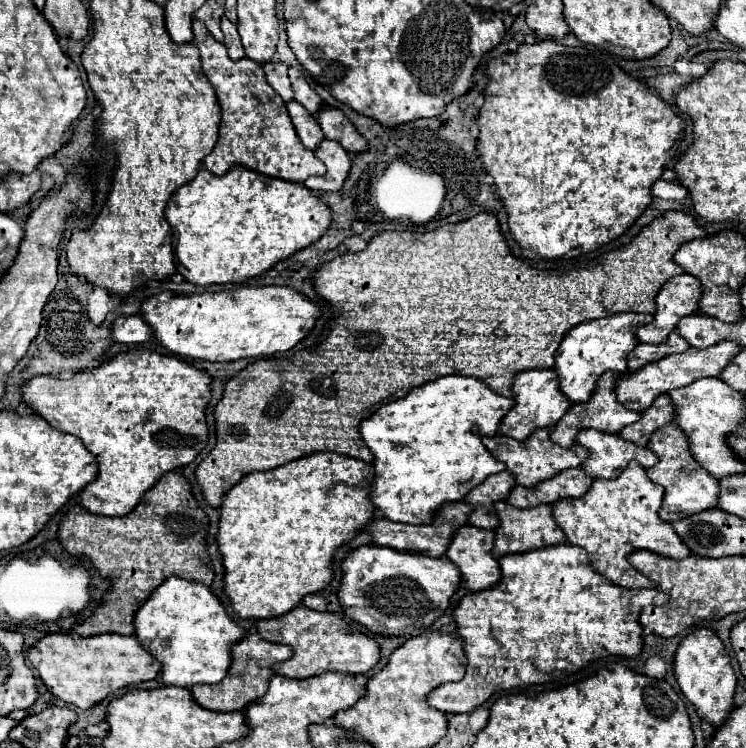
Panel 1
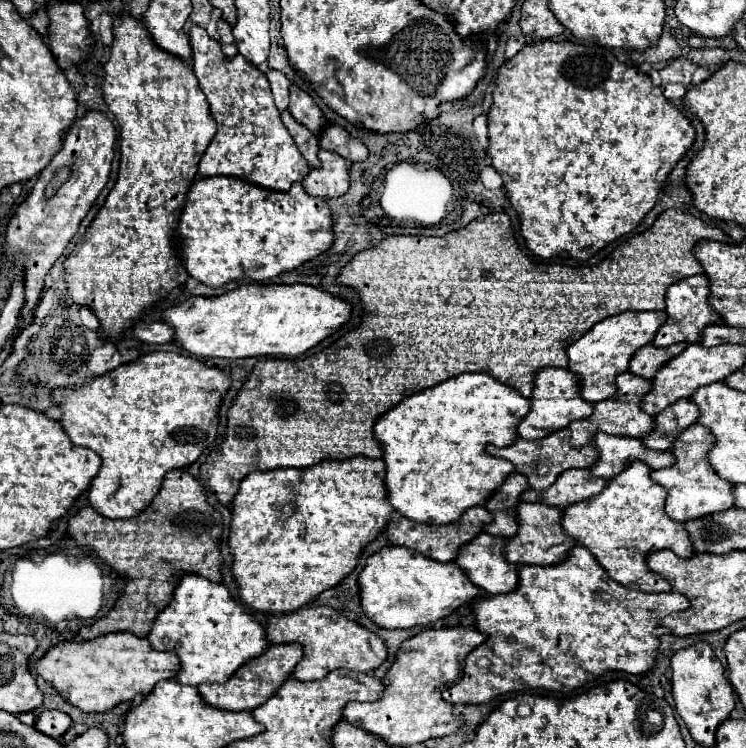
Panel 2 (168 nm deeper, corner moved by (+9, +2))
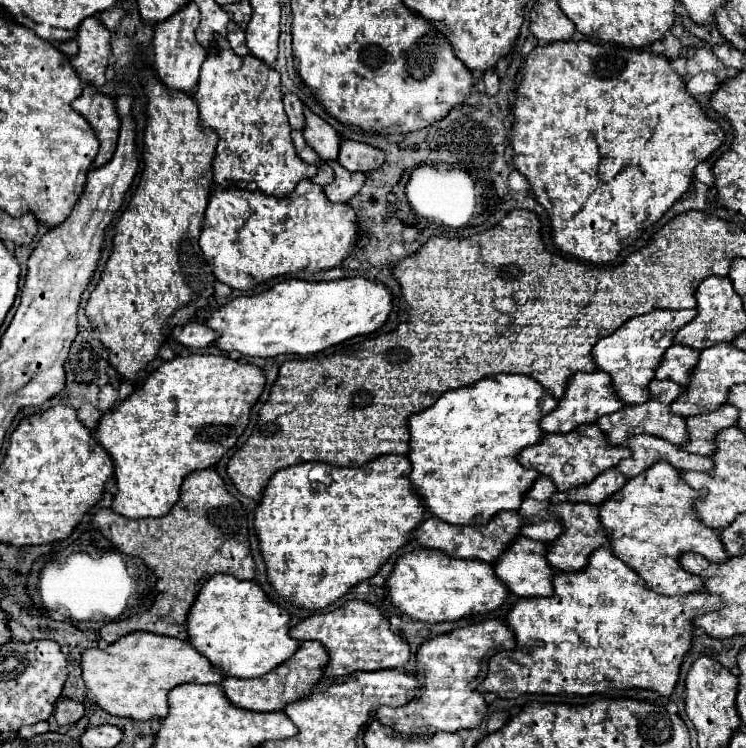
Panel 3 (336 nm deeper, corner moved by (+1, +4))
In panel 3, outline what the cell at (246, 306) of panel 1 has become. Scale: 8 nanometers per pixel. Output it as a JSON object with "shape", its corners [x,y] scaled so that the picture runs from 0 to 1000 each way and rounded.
{"shape":[[[487,369],[444,377],[379,374],[350,393],[310,401],[288,414],[277,433],[296,447],[288,463],[302,471],[318,468],[326,476],[350,479],[374,473],[412,476],[508,441],[527,414],[524,401],[527,393],[516,380]]]}

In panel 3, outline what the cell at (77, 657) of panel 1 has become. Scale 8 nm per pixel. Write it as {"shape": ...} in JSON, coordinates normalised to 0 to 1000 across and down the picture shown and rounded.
{"shape":[[[200,845],[170,848],[141,869],[114,869],[109,893],[117,914],[117,933],[151,957],[178,963],[221,960],[221,955],[227,955],[224,928],[240,914],[296,914],[302,909],[296,896],[286,896],[280,882],[272,874],[264,874],[251,856],[221,853]]]}

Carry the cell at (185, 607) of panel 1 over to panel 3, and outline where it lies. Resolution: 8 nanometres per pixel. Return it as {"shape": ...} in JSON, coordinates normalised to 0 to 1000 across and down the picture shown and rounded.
{"shape":[[[288,767],[275,778],[251,826],[253,861],[315,906],[345,906],[387,882],[401,866],[401,856],[387,850],[387,840],[387,818],[369,807],[345,778],[304,767]]]}

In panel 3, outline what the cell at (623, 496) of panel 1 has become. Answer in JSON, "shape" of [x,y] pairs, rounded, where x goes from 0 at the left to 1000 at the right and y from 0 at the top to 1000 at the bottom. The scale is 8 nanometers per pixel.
{"shape":[[[881,618],[859,636],[846,639],[822,666],[803,676],[806,701],[819,711],[819,738],[849,759],[865,775],[867,786],[881,794],[910,797],[942,789],[942,775],[910,757],[910,746],[918,738],[934,738],[961,754],[977,749],[964,714],[934,693],[929,679],[934,666],[940,666],[940,660],[913,644],[913,631],[905,623]]]}

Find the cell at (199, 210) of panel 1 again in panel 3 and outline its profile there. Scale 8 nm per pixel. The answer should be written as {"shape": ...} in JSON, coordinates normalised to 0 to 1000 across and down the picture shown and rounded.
{"shape":[[[417,241],[398,246],[393,259],[382,265],[334,257],[334,254],[299,254],[291,251],[275,281],[275,297],[267,318],[275,348],[286,356],[286,366],[294,377],[318,385],[336,388],[363,372],[387,366],[387,364],[430,364],[454,356],[473,334],[479,324],[479,286],[468,273],[446,273],[436,262],[433,251]]]}

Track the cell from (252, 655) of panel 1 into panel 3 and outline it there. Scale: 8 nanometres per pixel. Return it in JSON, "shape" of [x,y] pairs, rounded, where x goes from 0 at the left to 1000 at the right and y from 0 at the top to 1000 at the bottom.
{"shape":[[[403,858],[401,869],[377,890],[363,896],[361,901],[350,906],[336,906],[336,909],[323,909],[323,906],[302,906],[299,909],[299,922],[304,933],[320,944],[331,947],[339,952],[374,952],[382,949],[385,941],[398,939],[420,925],[420,917],[433,909],[433,896],[441,888],[441,874],[430,858]]]}

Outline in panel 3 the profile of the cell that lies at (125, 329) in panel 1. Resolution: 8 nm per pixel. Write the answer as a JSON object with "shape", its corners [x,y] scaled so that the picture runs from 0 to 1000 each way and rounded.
{"shape":[[[253,430],[248,436],[232,439],[232,452],[253,465],[277,465],[291,455],[291,444],[275,430]]]}

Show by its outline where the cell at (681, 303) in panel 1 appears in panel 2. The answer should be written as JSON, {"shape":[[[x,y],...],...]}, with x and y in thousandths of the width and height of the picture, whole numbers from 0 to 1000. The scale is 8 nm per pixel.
{"shape":[[[934,366],[926,372],[916,372],[894,385],[894,393],[891,393],[894,428],[891,428],[891,433],[886,433],[886,439],[881,441],[881,449],[875,452],[878,463],[891,465],[891,463],[899,463],[905,457],[924,457],[924,460],[937,457],[940,441],[950,433],[964,430],[961,417],[956,417],[956,412],[948,406],[948,396],[950,396],[948,382],[950,382],[950,377],[945,374],[945,369]]]}

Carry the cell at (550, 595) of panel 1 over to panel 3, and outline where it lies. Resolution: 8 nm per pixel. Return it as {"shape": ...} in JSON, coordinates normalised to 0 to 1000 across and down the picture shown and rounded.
{"shape":[[[816,733],[792,741],[790,757],[779,765],[749,765],[741,773],[744,794],[739,799],[698,799],[680,821],[680,834],[690,848],[701,848],[704,866],[669,872],[655,882],[655,901],[642,925],[666,928],[672,933],[693,933],[698,928],[755,928],[792,930],[811,928],[822,917],[827,922],[865,920],[897,933],[910,909],[910,893],[929,861],[929,829],[940,821],[966,816],[966,799],[948,791],[921,797],[883,797],[873,791],[862,773],[838,751],[824,746]]]}

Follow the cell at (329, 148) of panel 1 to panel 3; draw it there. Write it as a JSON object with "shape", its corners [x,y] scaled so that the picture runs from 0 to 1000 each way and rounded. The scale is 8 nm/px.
{"shape":[[[441,217],[441,222],[449,230],[449,241],[446,241],[446,246],[438,246],[433,251],[438,265],[444,270],[465,270],[465,267],[471,267],[484,254],[492,235],[487,230],[468,230],[468,227],[457,225],[452,217]]]}

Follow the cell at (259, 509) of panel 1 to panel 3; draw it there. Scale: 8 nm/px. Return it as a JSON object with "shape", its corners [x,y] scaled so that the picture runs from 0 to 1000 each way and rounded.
{"shape":[[[521,607],[481,626],[444,623],[444,647],[430,652],[414,642],[417,626],[420,618],[403,618],[374,628],[361,642],[342,684],[342,709],[366,786],[403,813],[430,816],[460,799],[481,778],[503,770],[505,762],[548,725],[548,714],[570,695],[572,682],[559,671],[559,660],[554,660],[554,650],[548,650],[546,610]]]}

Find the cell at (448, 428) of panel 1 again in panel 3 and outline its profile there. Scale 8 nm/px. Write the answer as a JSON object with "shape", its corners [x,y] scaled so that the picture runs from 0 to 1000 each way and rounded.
{"shape":[[[661,503],[647,505],[631,516],[597,524],[578,545],[554,553],[548,559],[551,578],[551,604],[548,615],[554,620],[551,644],[559,660],[567,666],[572,682],[602,698],[602,701],[650,701],[655,693],[674,682],[693,684],[698,679],[701,663],[709,658],[714,644],[723,639],[720,628],[709,628],[693,618],[693,607],[720,594],[731,580],[723,570],[733,551],[741,551],[747,535],[714,505],[709,503]]]}

